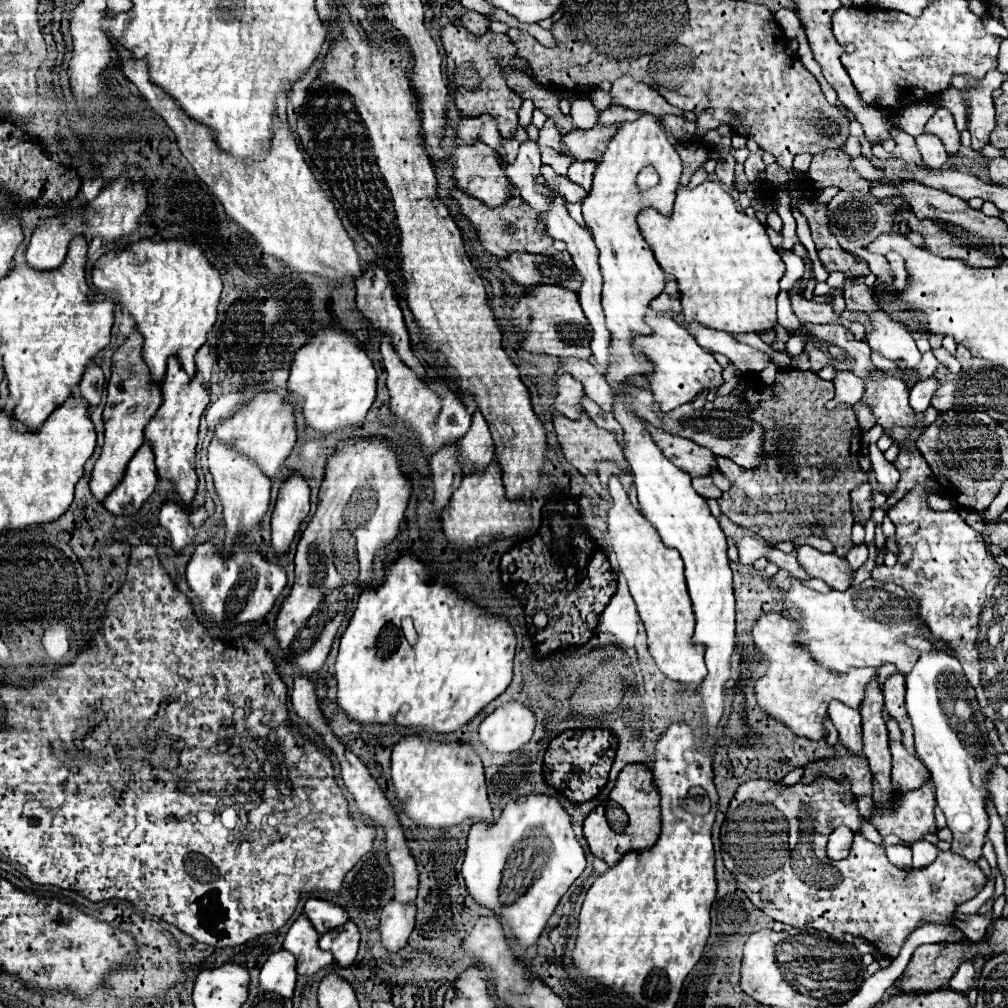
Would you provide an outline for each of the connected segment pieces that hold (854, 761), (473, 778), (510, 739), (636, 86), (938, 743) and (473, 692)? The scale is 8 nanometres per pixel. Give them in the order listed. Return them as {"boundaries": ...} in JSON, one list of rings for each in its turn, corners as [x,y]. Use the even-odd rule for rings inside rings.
{"boundaries":[[[[840,756],[832,760],[812,762],[804,768],[802,782],[814,782],[816,778],[832,778],[842,782],[844,778],[850,782],[852,794],[858,796],[872,796],[872,772],[868,768],[866,758],[860,756]]],[[[426,734],[404,736],[392,752],[392,782],[404,812],[424,828],[448,828],[466,818],[492,820],[484,766],[470,744],[440,742]]],[[[506,702],[484,718],[478,736],[490,754],[508,754],[532,738],[534,726],[536,716],[528,706]]],[[[622,76],[614,82],[610,96],[612,96],[612,104],[620,104],[624,108],[648,112],[654,116],[664,116],[664,114],[682,116],[684,114],[680,108],[674,108],[666,100],[662,100],[662,96],[654,92],[654,88],[638,80],[630,80],[628,76]]],[[[906,638],[906,644],[920,650],[920,660],[914,664],[912,672],[906,676],[906,710],[914,726],[916,752],[918,758],[930,770],[932,782],[936,786],[936,802],[942,808],[948,828],[954,834],[952,852],[964,856],[970,862],[978,862],[982,856],[982,846],[988,832],[988,816],[986,816],[986,800],[990,798],[990,790],[986,788],[986,780],[990,778],[990,768],[998,764],[998,752],[988,742],[988,730],[984,724],[984,716],[980,714],[976,692],[966,680],[960,662],[946,652],[936,652],[926,638]]],[[[408,550],[402,552],[396,562],[386,564],[384,572],[386,580],[378,588],[360,594],[354,616],[342,634],[336,660],[338,704],[350,720],[358,720],[360,724],[396,724],[442,734],[454,732],[508,688],[512,680],[516,634],[508,618],[494,616],[474,602],[464,600],[442,580],[432,580],[426,566]],[[404,616],[414,620],[418,632],[414,646],[410,646],[402,634],[400,620]]]]}

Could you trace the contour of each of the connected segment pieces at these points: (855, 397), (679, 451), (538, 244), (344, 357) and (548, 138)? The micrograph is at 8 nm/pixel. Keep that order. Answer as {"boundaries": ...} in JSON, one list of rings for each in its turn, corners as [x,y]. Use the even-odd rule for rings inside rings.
{"boundaries":[[[[838,372],[834,386],[836,386],[836,402],[846,402],[846,404],[856,404],[866,388],[862,384],[862,378],[854,376],[852,372]]],[[[646,424],[646,428],[650,430],[654,442],[660,446],[666,458],[672,460],[672,464],[676,464],[678,468],[686,470],[690,476],[710,476],[716,470],[718,462],[710,450],[698,446],[692,440],[662,432],[652,424]]],[[[452,190],[454,200],[460,204],[464,216],[474,224],[478,238],[484,246],[486,252],[498,256],[498,258],[508,258],[512,252],[542,252],[542,250],[554,250],[550,236],[546,236],[546,232],[542,232],[544,224],[542,220],[538,220],[538,212],[532,210],[520,194],[514,194],[504,206],[500,208],[490,208],[486,204],[480,204],[480,200],[470,198],[470,194],[460,192],[460,190]]],[[[318,328],[318,336],[314,336],[310,344],[298,348],[298,352],[294,354],[288,378],[288,392],[292,396],[300,396],[300,400],[304,402],[302,414],[312,430],[326,434],[346,430],[348,426],[358,428],[364,422],[364,416],[376,398],[376,368],[358,344],[358,340],[350,336],[350,332],[338,332],[338,328]]],[[[550,118],[546,120],[544,128],[540,130],[540,140],[538,142],[544,144],[544,146],[552,146],[554,150],[562,152],[562,136],[560,136],[560,132],[556,130],[556,126],[554,126],[554,122]]]]}

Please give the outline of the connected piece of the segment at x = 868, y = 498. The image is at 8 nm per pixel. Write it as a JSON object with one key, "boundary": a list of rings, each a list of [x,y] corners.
{"boundary":[[[868,482],[862,484],[862,488],[854,488],[854,492],[852,492],[852,512],[854,512],[856,520],[866,520],[866,516],[870,518],[872,496],[874,496],[874,490]]]}

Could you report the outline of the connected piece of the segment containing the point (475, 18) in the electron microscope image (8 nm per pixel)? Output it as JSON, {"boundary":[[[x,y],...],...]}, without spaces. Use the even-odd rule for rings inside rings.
{"boundary":[[[468,10],[468,12],[462,16],[462,26],[464,26],[464,28],[468,28],[472,34],[482,36],[482,34],[486,34],[486,32],[488,32],[488,28],[490,28],[490,20],[488,20],[486,16],[478,14],[478,12]]]}

